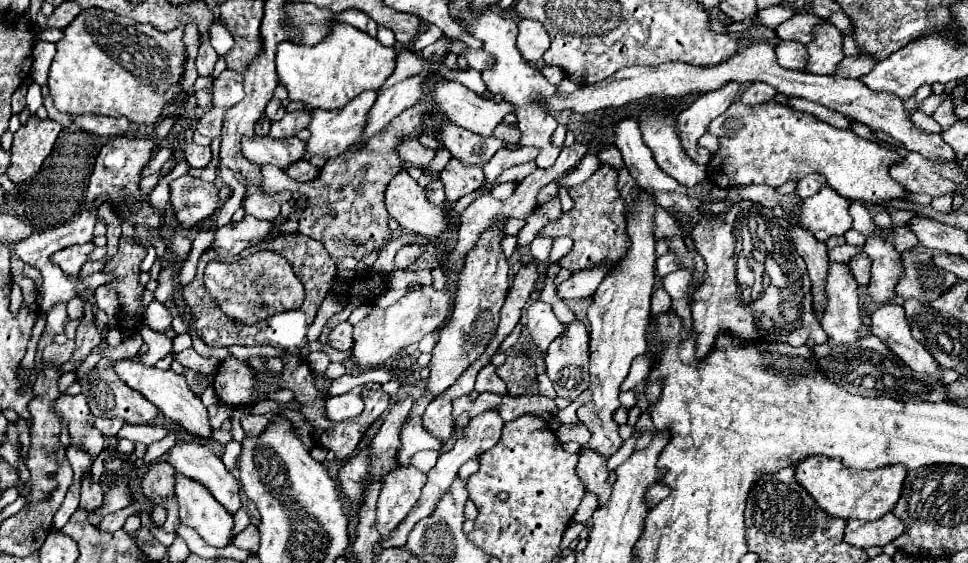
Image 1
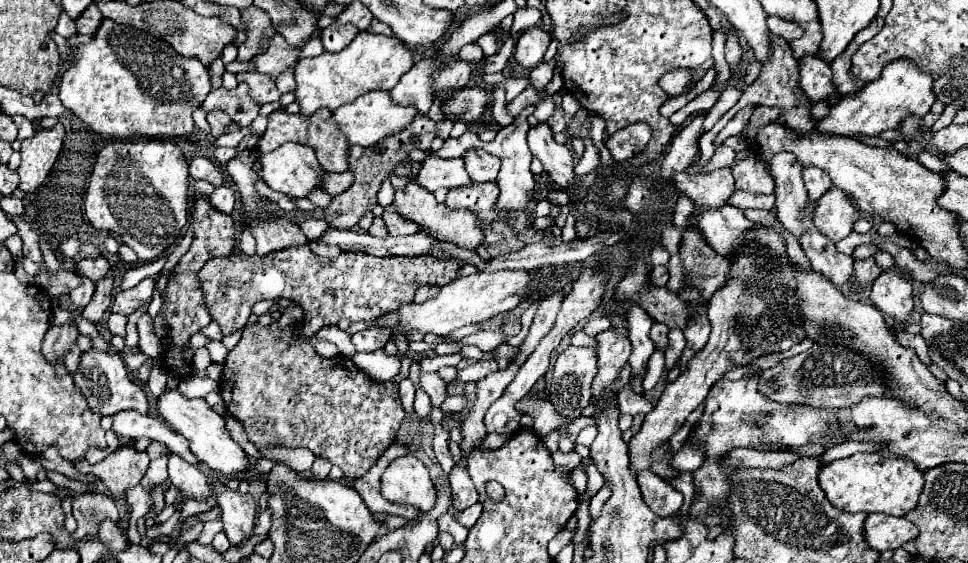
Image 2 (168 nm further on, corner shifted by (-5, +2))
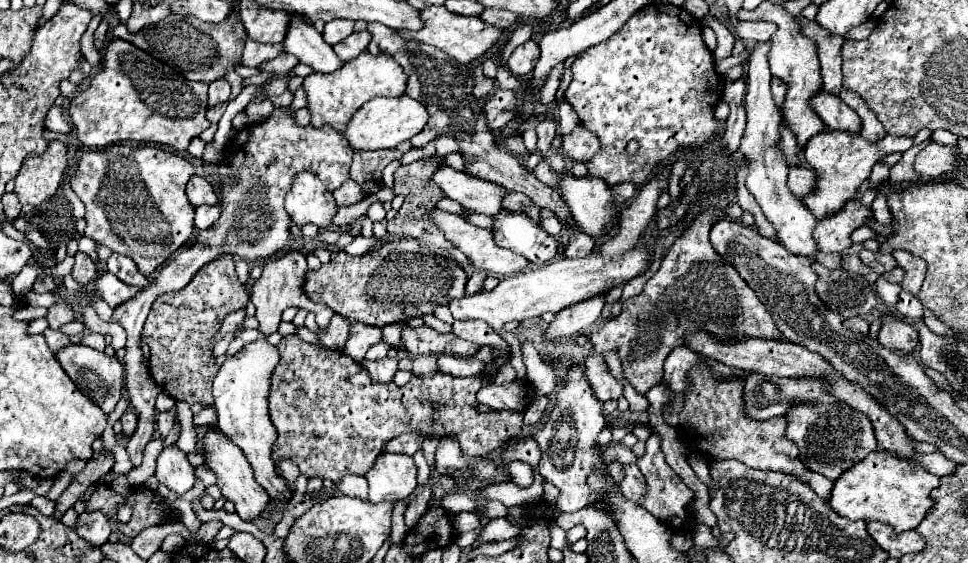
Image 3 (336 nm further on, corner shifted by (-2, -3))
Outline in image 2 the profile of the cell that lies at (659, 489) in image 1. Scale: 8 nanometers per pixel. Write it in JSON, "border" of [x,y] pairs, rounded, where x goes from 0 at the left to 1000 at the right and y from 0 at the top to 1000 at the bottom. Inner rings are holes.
{"border":[[[660,837],[658,858],[662,869],[664,890],[681,918],[695,918],[704,904],[706,879],[693,861],[689,861],[683,847],[675,844],[673,837]]]}

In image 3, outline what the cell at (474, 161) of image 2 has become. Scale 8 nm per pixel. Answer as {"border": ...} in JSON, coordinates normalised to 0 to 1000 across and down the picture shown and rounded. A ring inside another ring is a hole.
{"border":[[[523,337],[523,348],[519,352],[519,366],[523,366],[525,373],[529,377],[541,377],[545,380],[550,391],[556,394],[556,380],[558,380],[558,369],[539,341],[527,341]]]}

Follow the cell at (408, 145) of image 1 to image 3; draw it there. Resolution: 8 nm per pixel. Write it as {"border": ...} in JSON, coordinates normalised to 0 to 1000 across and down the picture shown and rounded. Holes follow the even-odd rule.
{"border":[[[455,295],[446,309],[446,323],[459,341],[459,348],[475,359],[479,369],[510,384],[519,369],[519,348],[523,337],[517,327],[490,316],[481,306],[465,295]]]}

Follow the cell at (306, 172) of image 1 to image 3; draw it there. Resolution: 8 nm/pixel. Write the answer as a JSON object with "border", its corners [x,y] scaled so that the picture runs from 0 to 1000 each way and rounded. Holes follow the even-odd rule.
{"border":[[[357,320],[343,345],[345,345],[345,355],[347,355],[349,366],[362,366],[362,362],[368,362],[376,352],[376,341],[372,337],[372,330],[366,320]]]}

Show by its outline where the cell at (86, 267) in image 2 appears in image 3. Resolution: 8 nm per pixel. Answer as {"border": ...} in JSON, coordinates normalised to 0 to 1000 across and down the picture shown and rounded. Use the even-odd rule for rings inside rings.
{"border":[[[107,480],[101,494],[99,494],[99,519],[112,536],[114,547],[120,547],[122,540],[130,536],[132,529],[140,526],[143,522],[143,512],[140,508],[132,508],[128,501],[124,501],[116,483]]]}

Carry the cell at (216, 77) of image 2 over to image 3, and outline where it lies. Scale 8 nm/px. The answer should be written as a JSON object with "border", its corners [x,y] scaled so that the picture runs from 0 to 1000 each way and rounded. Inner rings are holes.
{"border":[[[231,139],[221,142],[217,149],[215,185],[217,188],[223,188],[223,185],[229,185],[229,181],[236,181],[236,174],[238,174],[238,149],[236,149],[236,142],[231,142]]]}

